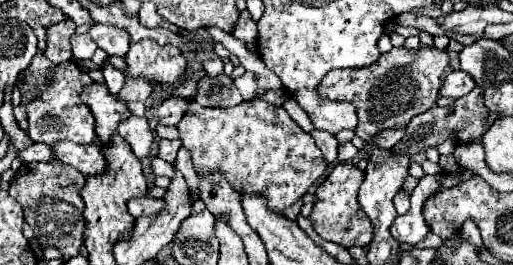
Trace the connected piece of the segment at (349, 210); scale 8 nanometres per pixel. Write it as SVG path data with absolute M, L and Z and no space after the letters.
M350 162L340 163L333 168L333 172L317 188L317 192L315 192L317 200L313 204L309 220L315 228L315 232L323 240L341 244L345 248L351 248L351 246L361 246L363 248L373 240L373 224L365 216L365 212L361 210L359 200L357 200L357 192L359 192L359 186L361 186L363 178L365 178L365 174L355 164Z

